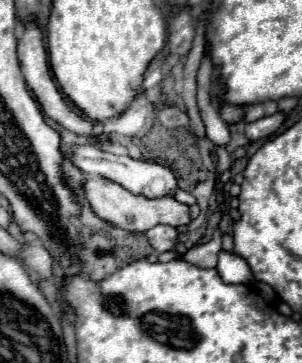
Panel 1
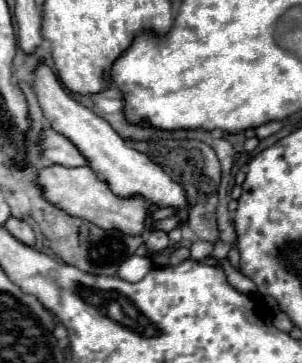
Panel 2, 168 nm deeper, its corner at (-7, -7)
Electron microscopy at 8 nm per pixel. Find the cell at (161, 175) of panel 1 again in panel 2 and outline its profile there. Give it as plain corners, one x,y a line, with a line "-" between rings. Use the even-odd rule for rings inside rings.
49,127
43,133
43,157
51,159
63,167
85,167
89,165
81,151
63,135
51,131

